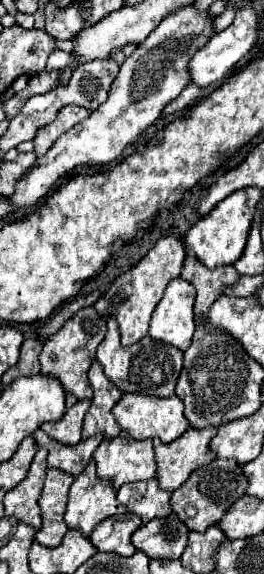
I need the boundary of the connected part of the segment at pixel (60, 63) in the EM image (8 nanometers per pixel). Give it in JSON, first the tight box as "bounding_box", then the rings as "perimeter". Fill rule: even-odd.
{"bounding_box":[44,50,77,72],"perimeter":[[[56,50],[49,56],[44,72],[51,72],[51,70],[61,70],[65,68],[70,61],[75,60],[77,57],[73,53]]]}

